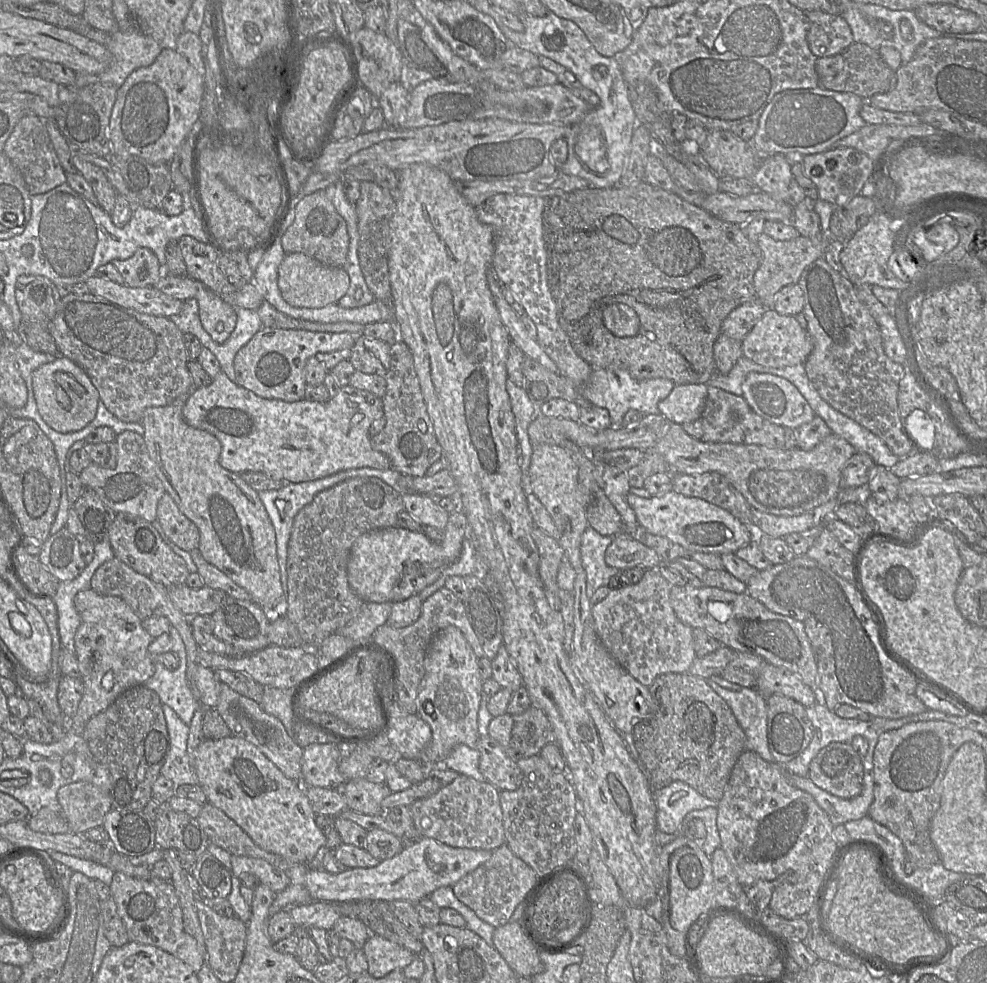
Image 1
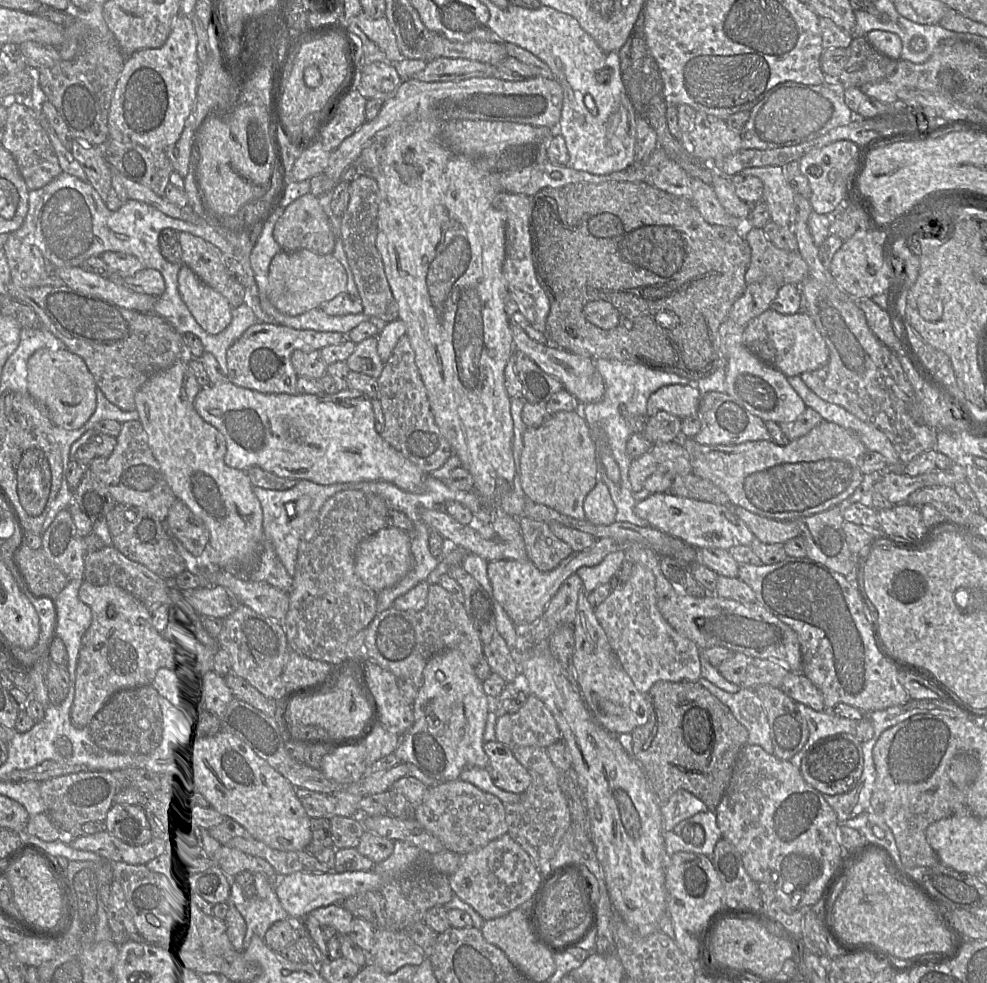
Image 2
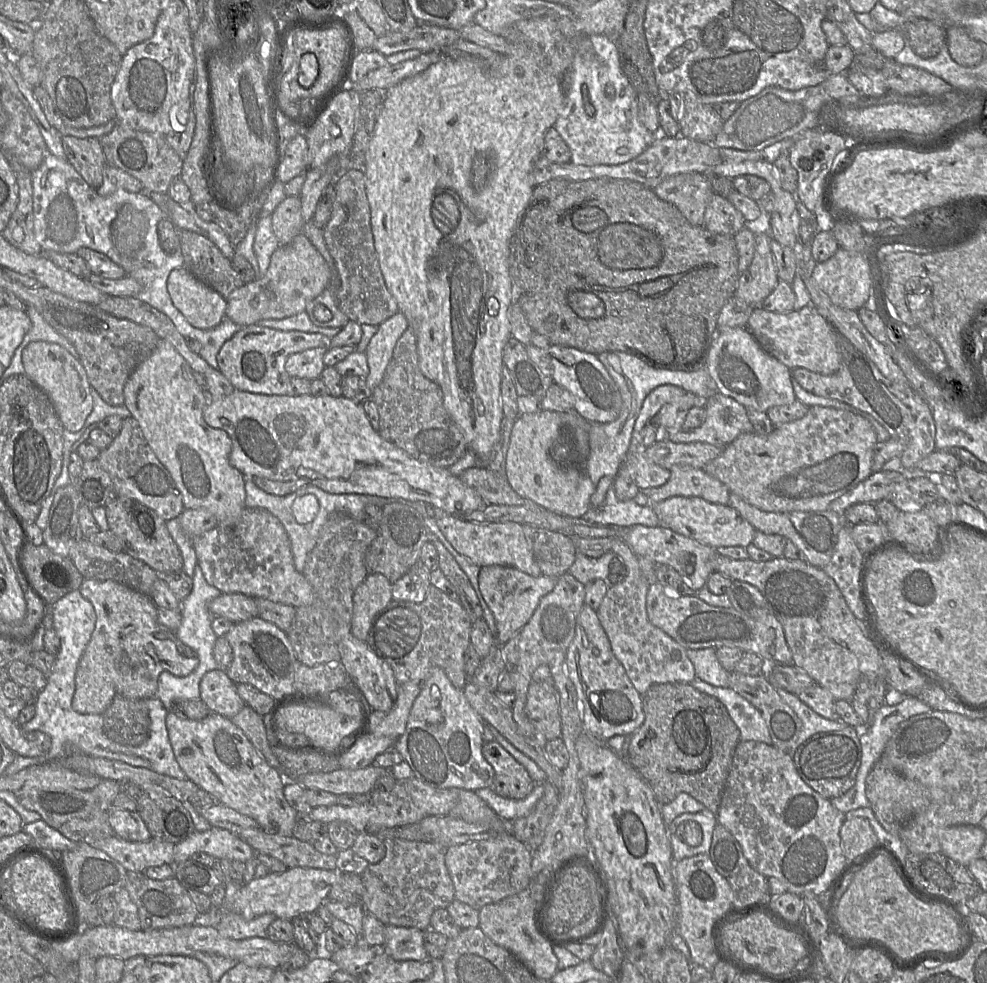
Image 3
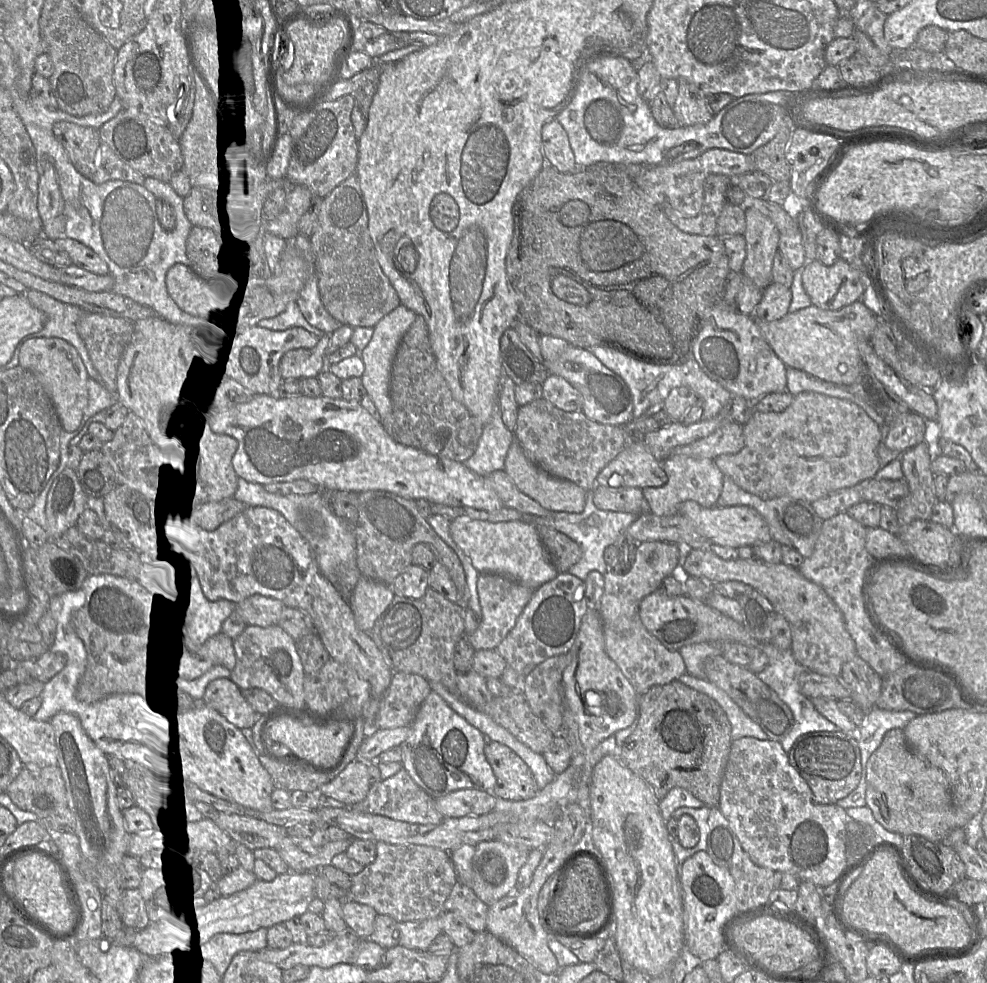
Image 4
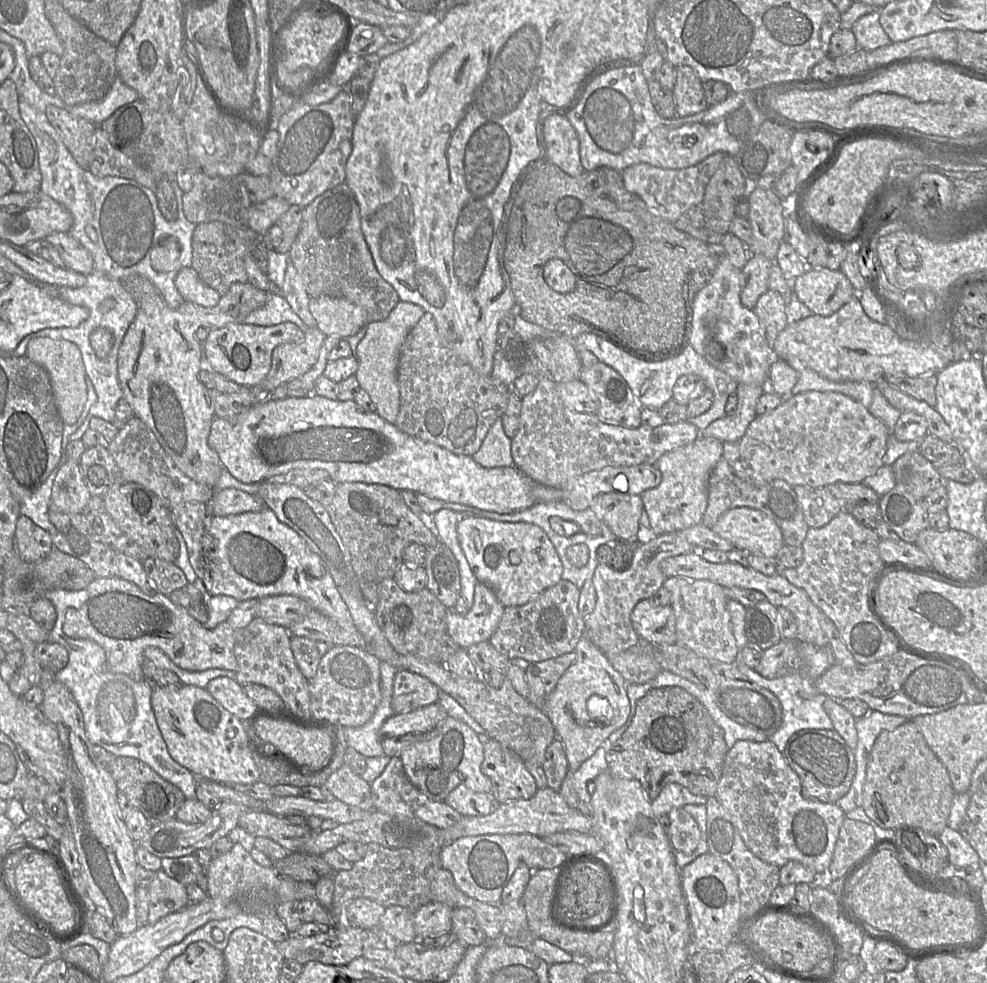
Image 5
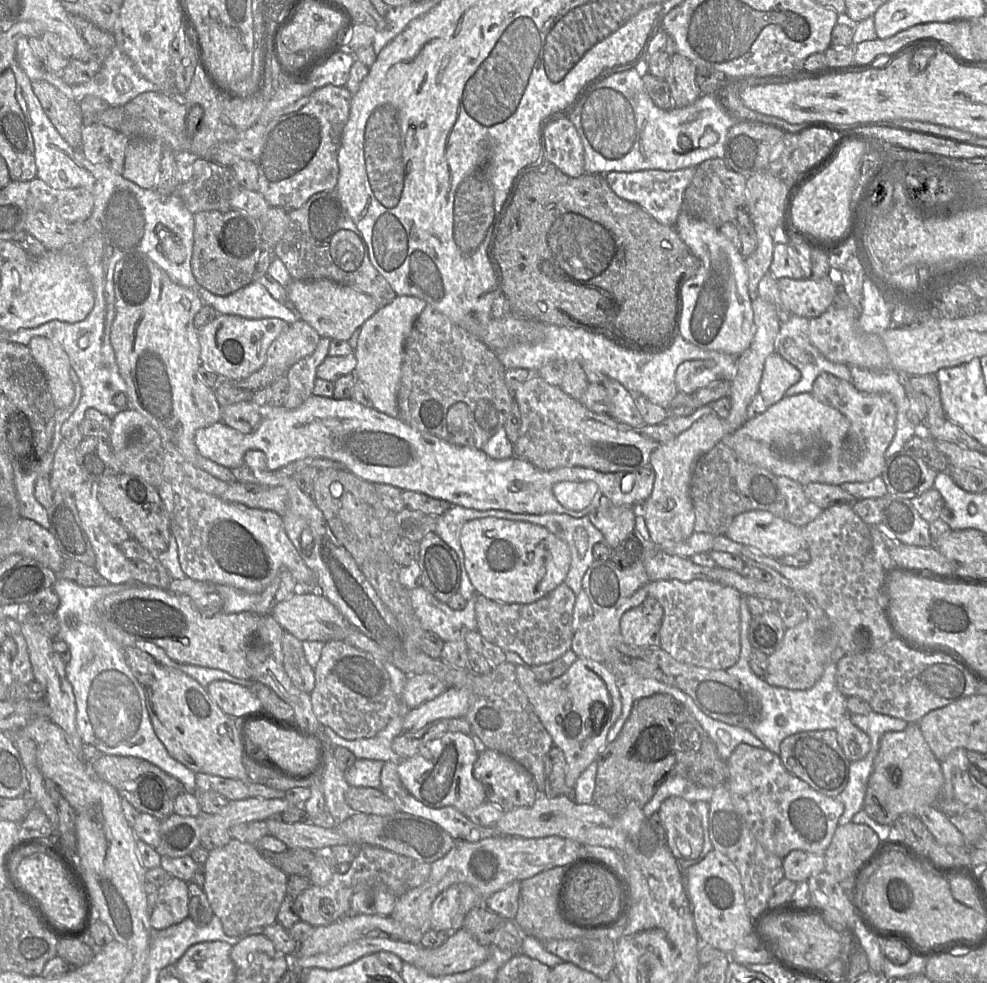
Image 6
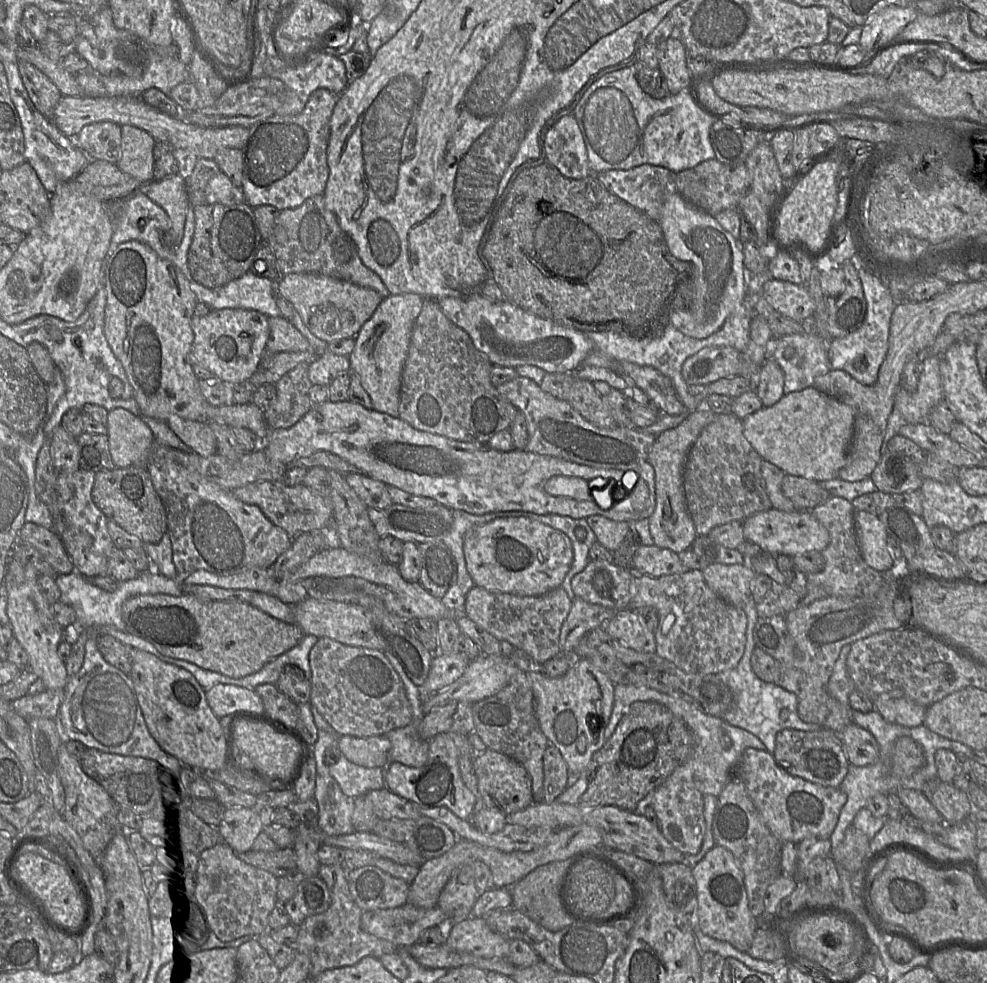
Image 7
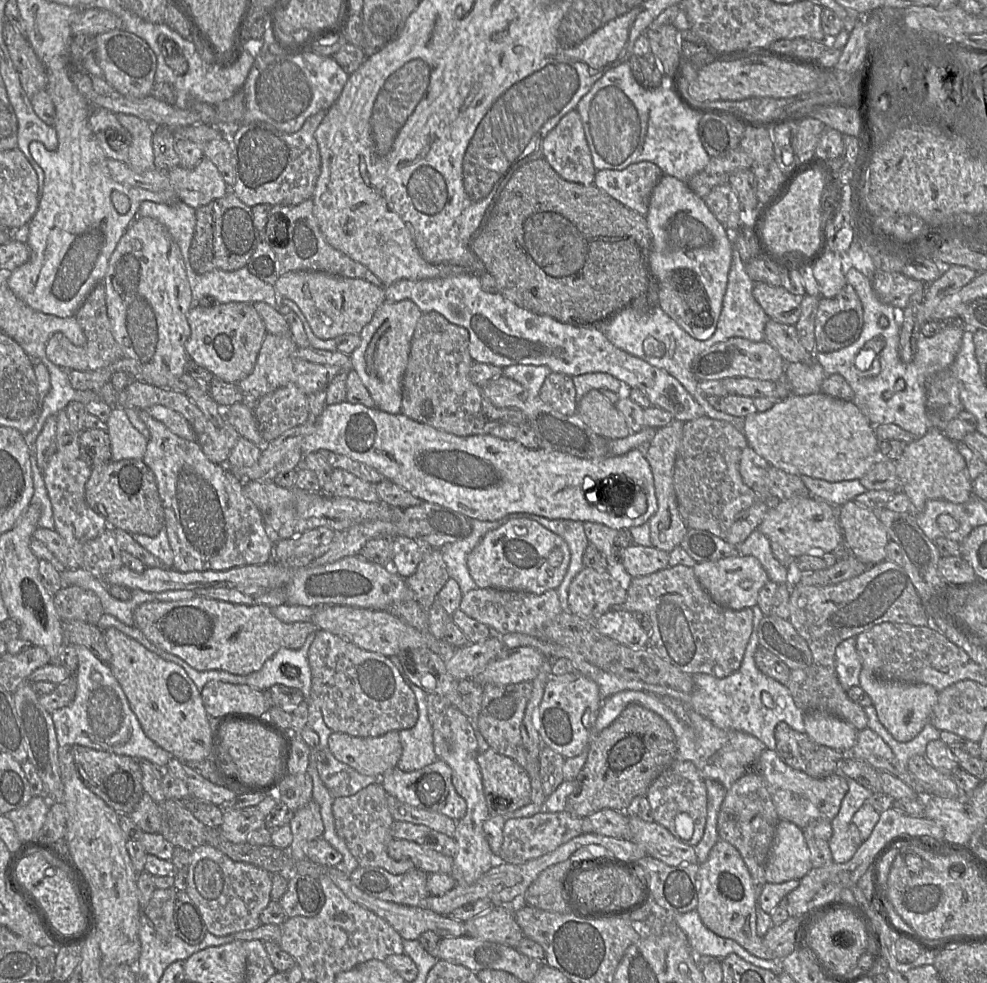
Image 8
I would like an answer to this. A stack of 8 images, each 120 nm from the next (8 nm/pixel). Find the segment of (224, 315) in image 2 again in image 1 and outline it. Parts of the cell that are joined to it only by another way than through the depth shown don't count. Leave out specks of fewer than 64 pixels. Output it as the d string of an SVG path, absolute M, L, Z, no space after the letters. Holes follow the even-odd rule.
M206 287L197 292L195 299L203 328L215 342L224 343L235 328L236 308Z

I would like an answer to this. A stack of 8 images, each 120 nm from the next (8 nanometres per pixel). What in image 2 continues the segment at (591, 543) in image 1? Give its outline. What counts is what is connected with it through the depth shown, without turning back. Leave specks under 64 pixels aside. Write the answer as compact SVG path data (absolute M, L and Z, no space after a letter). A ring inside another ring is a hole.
M616 551L606 555L598 565L579 568L576 574L581 578L587 595L598 586L609 583L624 560L624 551Z

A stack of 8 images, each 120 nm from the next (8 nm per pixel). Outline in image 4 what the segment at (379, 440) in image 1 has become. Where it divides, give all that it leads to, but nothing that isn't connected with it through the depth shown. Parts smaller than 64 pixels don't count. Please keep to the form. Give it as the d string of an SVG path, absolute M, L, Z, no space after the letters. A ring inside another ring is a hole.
M417 315L415 321L404 334L396 352L391 373L390 397L391 413L387 418L381 419L381 422L396 442L461 463L464 463L475 453L485 424L474 417L462 403L453 397L446 380L438 370L436 357L429 340L428 326L421 315Z

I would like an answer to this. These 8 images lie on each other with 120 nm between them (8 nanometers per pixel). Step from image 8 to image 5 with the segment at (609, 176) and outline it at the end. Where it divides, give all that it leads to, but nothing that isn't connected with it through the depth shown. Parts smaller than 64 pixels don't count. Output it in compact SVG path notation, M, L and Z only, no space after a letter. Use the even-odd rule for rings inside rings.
M716 152L695 166L679 170L663 169L646 163L635 164L621 171L623 184L627 191L638 196L651 211L673 223L702 201L709 180L726 156L726 153Z

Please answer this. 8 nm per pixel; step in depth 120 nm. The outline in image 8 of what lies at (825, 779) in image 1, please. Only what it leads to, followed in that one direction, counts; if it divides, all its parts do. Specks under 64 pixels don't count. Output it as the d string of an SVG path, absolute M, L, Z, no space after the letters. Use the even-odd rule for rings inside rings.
M781 722L775 729L776 752L790 767L813 778L825 778L839 772L847 753L817 744Z

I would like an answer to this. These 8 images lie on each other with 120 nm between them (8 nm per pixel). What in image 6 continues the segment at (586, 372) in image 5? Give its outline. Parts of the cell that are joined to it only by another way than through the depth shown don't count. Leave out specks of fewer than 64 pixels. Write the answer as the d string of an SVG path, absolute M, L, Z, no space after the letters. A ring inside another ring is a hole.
M604 378L602 384L610 399L610 416L631 427L645 425L635 403L635 396L620 382L611 378Z

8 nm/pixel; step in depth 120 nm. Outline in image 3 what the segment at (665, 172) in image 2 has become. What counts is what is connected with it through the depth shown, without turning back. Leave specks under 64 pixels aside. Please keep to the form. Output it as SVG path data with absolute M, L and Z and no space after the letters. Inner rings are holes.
M697 172L677 174L653 190L660 199L676 206L690 224L704 226L705 210L714 193L709 176Z

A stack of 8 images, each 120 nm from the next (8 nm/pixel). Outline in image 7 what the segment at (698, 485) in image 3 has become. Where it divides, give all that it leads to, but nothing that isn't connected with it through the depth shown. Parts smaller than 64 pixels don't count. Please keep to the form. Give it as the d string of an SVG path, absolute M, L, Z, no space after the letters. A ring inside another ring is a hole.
M699 407L699 409L690 412L689 416L677 427L666 430L656 437L647 457L647 461L654 468L656 495L654 512L648 518L650 534L655 546L669 549L676 554L689 550L697 537L684 496L684 463L691 446L715 415L706 407Z

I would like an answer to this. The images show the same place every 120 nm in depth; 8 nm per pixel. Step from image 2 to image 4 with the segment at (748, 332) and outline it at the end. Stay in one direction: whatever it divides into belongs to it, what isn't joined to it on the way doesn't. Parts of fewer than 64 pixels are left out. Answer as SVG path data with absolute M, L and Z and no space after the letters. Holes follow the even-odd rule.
M858 300L838 310L823 310L812 304L796 312L788 312L775 321L756 322L772 350L787 367L824 381L849 386L862 369L859 343L870 340L878 325L878 317Z

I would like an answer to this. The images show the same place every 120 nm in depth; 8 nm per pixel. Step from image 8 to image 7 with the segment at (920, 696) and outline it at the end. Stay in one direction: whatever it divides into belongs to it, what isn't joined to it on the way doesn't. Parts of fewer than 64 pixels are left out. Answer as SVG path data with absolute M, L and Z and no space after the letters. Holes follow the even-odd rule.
M883 693L871 699L874 711L893 724L917 727L923 724L927 708L896 693Z

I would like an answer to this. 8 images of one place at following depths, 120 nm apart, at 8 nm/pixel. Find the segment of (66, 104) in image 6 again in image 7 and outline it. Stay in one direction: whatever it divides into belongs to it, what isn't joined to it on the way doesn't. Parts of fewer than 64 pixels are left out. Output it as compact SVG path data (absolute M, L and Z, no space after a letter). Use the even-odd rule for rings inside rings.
M19 60L19 72L29 97L38 111L51 120L54 109L63 96L57 86L32 64Z

